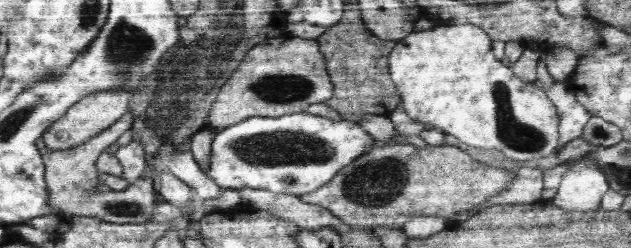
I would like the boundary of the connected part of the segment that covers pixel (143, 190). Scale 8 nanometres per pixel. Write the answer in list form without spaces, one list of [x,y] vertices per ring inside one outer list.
[[[126,112],[117,123],[108,127],[105,131],[99,133],[93,139],[87,140],[86,143],[80,143],[73,148],[62,149],[62,151],[47,151],[43,155],[43,164],[45,167],[44,180],[46,180],[46,189],[48,193],[48,207],[51,207],[52,214],[64,215],[68,217],[100,218],[113,224],[130,224],[145,225],[154,217],[156,195],[154,195],[153,181],[149,177],[138,178],[131,181],[131,184],[123,190],[110,190],[107,192],[94,192],[94,188],[99,184],[97,178],[100,172],[97,170],[97,159],[112,143],[116,142],[119,137],[126,131],[132,130],[134,124],[134,114]]]

